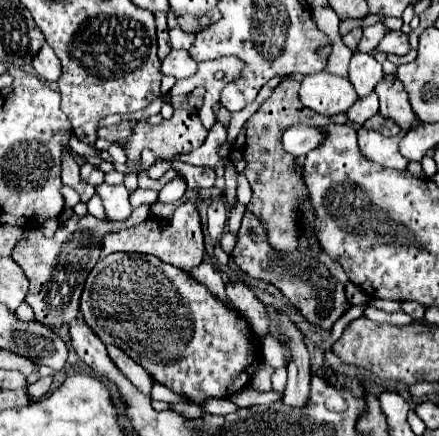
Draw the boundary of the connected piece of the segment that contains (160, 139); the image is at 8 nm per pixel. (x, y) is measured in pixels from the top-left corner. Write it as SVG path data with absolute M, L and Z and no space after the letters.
M176 109L174 115L160 125L138 121L132 135L132 147L128 147L126 155L130 161L136 161L142 149L152 149L156 157L172 159L200 147L206 135L208 131L202 127L198 113Z

